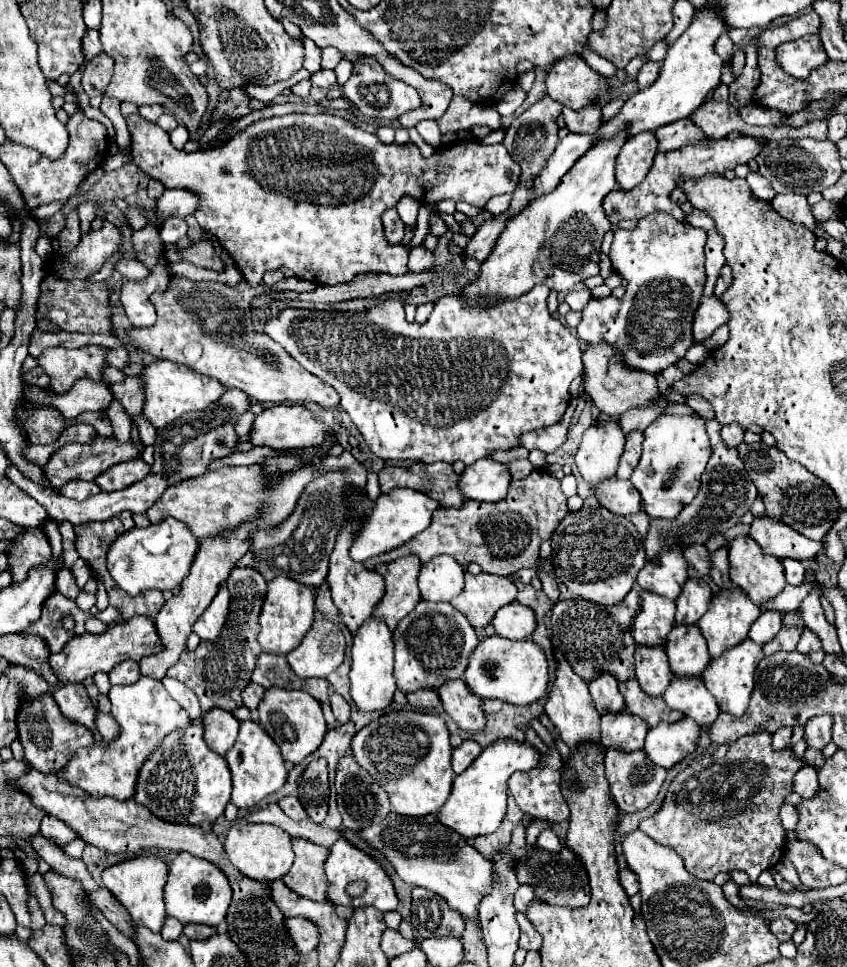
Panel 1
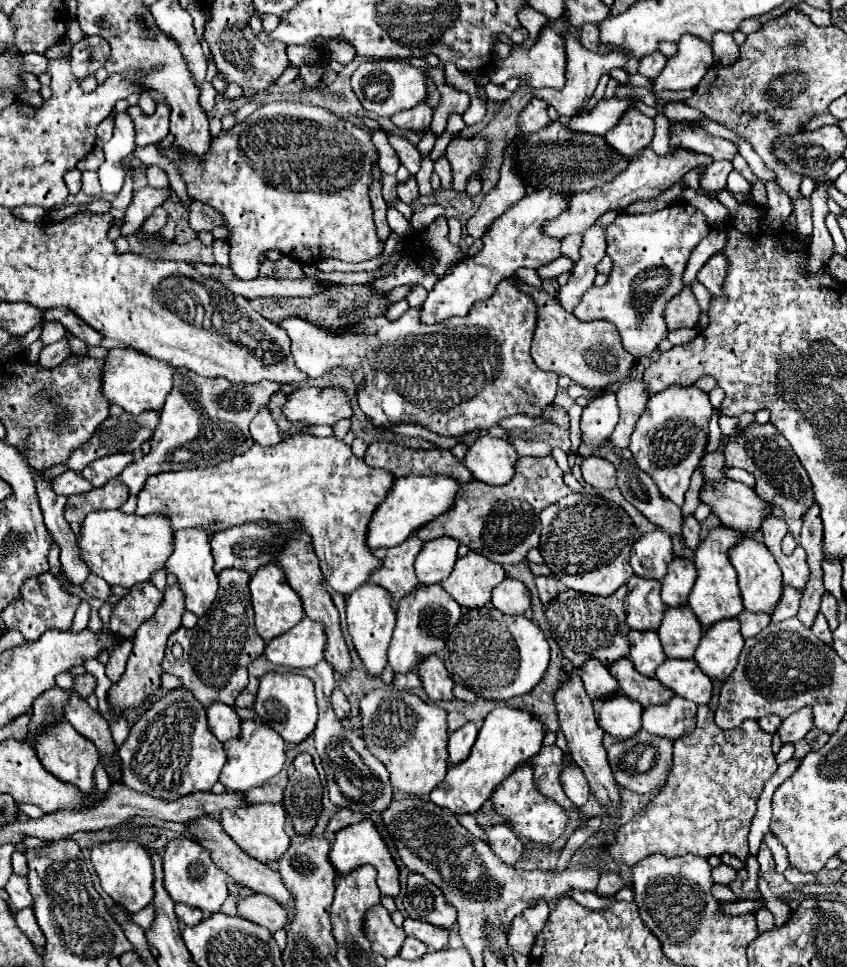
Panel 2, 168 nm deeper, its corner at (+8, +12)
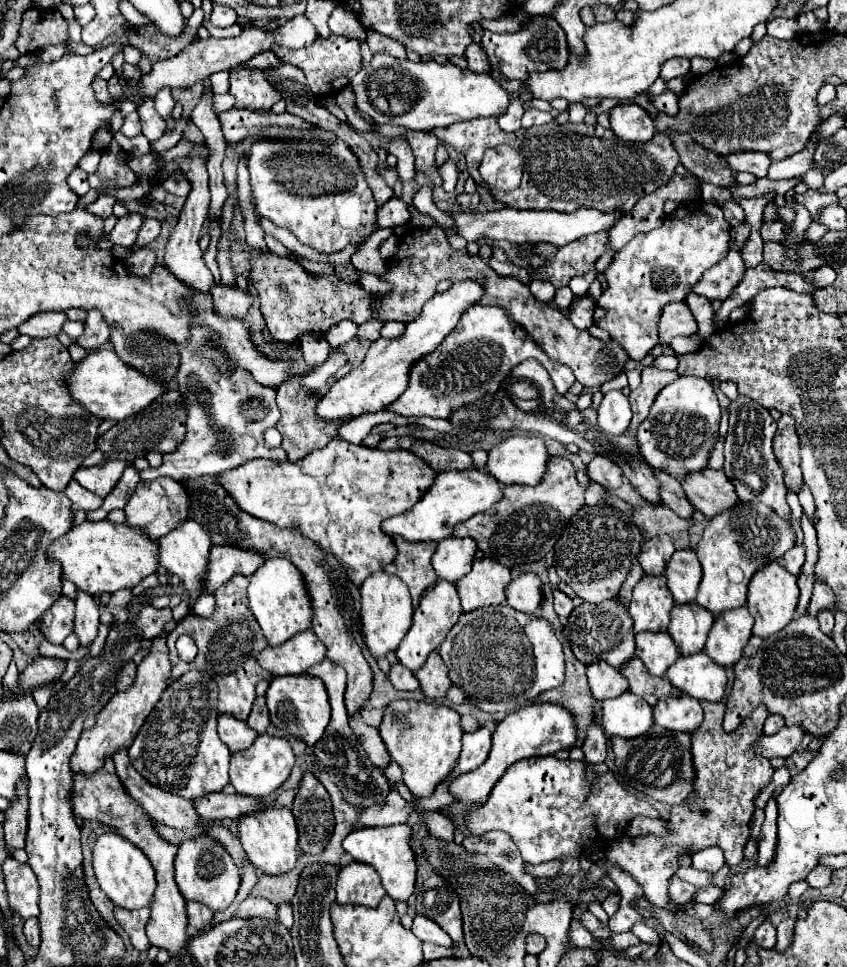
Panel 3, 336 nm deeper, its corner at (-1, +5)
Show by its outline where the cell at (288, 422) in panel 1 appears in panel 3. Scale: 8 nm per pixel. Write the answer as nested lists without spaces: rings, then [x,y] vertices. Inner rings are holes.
[[[465,280],[455,282],[447,292],[435,294],[425,306],[423,312],[407,324],[405,332],[399,338],[379,338],[371,344],[365,360],[351,370],[347,376],[337,380],[317,402],[317,416],[323,420],[345,420],[345,418],[359,418],[369,412],[379,412],[391,402],[395,402],[407,388],[409,370],[411,366],[425,354],[433,352],[443,338],[455,330],[461,316],[467,308],[475,306],[483,296],[483,290],[477,282]]]

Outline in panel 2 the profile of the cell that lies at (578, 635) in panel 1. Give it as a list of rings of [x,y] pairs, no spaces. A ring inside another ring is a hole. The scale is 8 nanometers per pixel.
[[[626,585],[616,589],[610,597],[596,597],[586,595],[580,591],[564,589],[550,605],[546,605],[546,619],[550,623],[552,637],[556,637],[556,643],[562,649],[562,655],[570,659],[574,667],[580,667],[588,657],[600,659],[606,667],[612,665],[612,661],[618,661],[620,657],[628,655],[630,641],[628,641],[628,623],[626,623],[626,611],[624,611],[624,597],[626,597]]]

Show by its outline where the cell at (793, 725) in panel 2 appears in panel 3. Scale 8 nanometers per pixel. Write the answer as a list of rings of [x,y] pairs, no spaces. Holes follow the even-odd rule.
[[[785,726],[773,736],[763,734],[763,738],[757,744],[757,754],[767,756],[767,758],[775,758],[775,756],[787,758],[797,750],[797,746],[801,744],[803,738],[805,738],[805,732],[801,732],[801,728]]]

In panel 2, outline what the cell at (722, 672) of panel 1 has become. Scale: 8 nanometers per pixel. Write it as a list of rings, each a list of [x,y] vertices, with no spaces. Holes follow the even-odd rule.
[[[724,619],[704,631],[694,653],[694,661],[700,669],[704,669],[704,673],[708,673],[710,679],[726,681],[738,663],[742,647],[744,637],[740,633],[738,619]]]

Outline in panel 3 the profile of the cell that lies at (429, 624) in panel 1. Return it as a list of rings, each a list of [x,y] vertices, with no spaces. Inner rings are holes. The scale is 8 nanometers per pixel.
[[[445,580],[435,582],[433,588],[429,588],[421,596],[421,602],[419,602],[417,610],[413,612],[413,624],[411,624],[409,632],[405,634],[405,638],[401,640],[401,644],[395,652],[399,664],[409,668],[411,672],[421,668],[421,664],[425,664],[427,656],[441,646],[441,642],[445,640],[449,628],[453,628],[453,624],[457,624],[461,614],[463,614],[463,610],[461,610],[461,602],[459,602],[459,594],[455,590],[455,584],[445,582]]]

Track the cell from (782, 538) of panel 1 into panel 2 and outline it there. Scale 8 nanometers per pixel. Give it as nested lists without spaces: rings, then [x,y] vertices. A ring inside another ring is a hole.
[[[732,479],[704,483],[700,489],[700,501],[712,507],[712,513],[724,525],[744,533],[758,531],[764,513],[770,509],[752,487]]]

